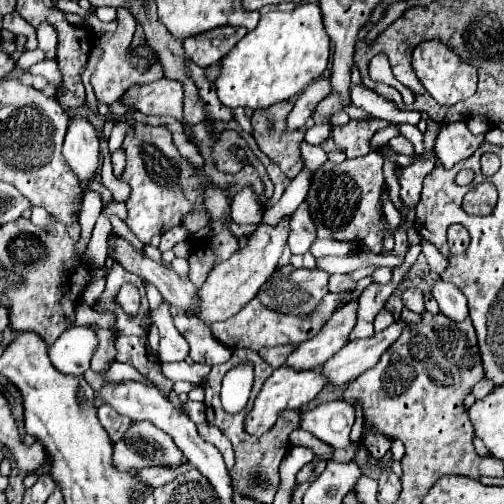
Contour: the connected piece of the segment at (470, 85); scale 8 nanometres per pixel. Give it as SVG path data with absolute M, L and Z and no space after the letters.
M428 40L428 42L422 42L422 44L418 44L414 48L414 52L412 52L412 68L414 68L416 76L418 76L418 80L424 84L424 88L442 106L452 106L452 104L456 104L460 100L466 100L468 96L472 96L476 92L476 80L478 80L476 68L462 62L452 50L448 50L438 40Z

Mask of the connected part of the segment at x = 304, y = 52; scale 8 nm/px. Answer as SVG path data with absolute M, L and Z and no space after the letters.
M304 2L292 12L268 12L222 60L222 74L216 80L218 98L228 108L268 108L274 102L294 98L310 82L318 80L328 66L328 58L330 36L324 30L318 4Z

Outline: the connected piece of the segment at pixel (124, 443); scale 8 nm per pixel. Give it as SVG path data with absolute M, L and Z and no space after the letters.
M136 422L124 438L114 444L114 464L120 470L142 470L154 464L176 466L186 462L172 438L156 428L152 422Z

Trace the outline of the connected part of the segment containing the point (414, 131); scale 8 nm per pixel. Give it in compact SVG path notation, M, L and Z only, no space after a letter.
M394 124L394 126L398 126L398 128L400 128L400 134L412 142L416 154L422 154L422 152L424 152L422 132L420 132L416 126L412 126L412 124Z

